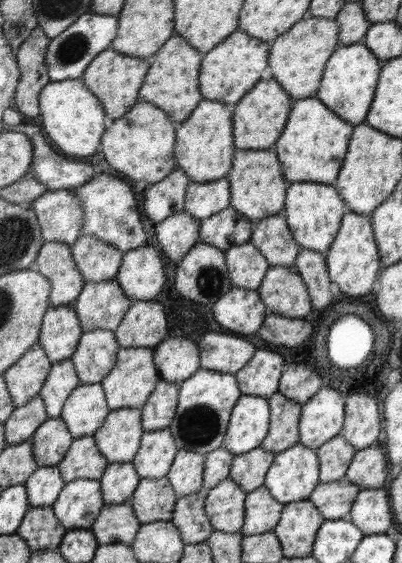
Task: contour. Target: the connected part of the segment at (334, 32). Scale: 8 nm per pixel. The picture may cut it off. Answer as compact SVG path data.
M303 18L289 30L270 42L268 66L273 72L273 78L287 91L293 101L315 97L320 86L326 62L340 46L339 25L336 19Z

